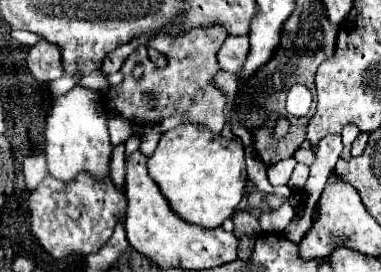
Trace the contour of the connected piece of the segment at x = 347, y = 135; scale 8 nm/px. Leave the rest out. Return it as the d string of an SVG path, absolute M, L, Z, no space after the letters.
M350 125L350 127L346 127L344 131L342 131L342 143L344 143L344 151L342 151L342 159L352 159L352 155L350 155L350 149L352 149L352 143L354 143L354 139L360 135L360 131L358 131L358 127L354 127L354 125Z

